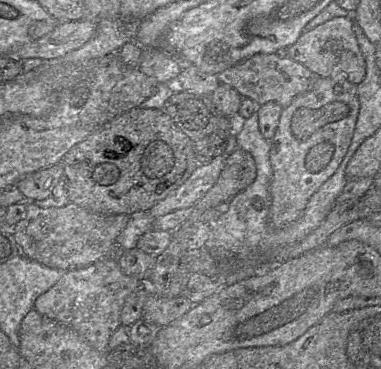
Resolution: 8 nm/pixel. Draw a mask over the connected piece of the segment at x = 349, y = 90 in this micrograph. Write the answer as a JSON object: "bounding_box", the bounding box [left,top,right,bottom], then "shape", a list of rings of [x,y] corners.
{"bounding_box":[268,77,359,229],"shape":[[[320,77],[310,91],[282,109],[270,140],[272,180],[268,224],[271,228],[281,229],[295,221],[310,197],[335,173],[351,144],[359,109],[357,85],[335,77]]]}

